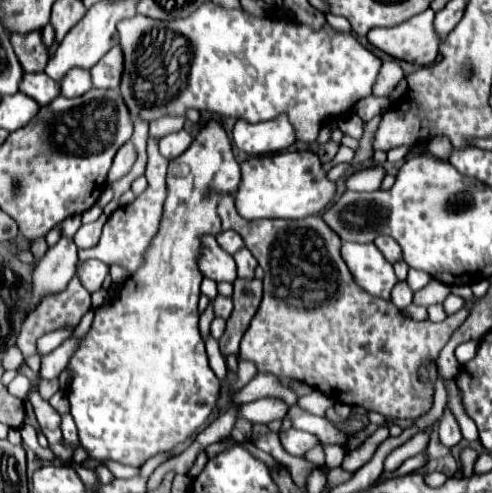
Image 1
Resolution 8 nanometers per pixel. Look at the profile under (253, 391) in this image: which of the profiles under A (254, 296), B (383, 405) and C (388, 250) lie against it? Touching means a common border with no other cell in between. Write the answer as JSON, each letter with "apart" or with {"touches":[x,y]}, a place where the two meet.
{"A":"apart","B":{"touches":[271,374]},"C":"apart"}

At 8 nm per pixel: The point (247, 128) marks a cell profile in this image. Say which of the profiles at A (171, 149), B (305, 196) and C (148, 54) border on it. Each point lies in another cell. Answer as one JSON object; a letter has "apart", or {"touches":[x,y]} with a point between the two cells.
{"A":"apart","B":{"touches":[266,154]},"C":{"touches":[271,119]}}

